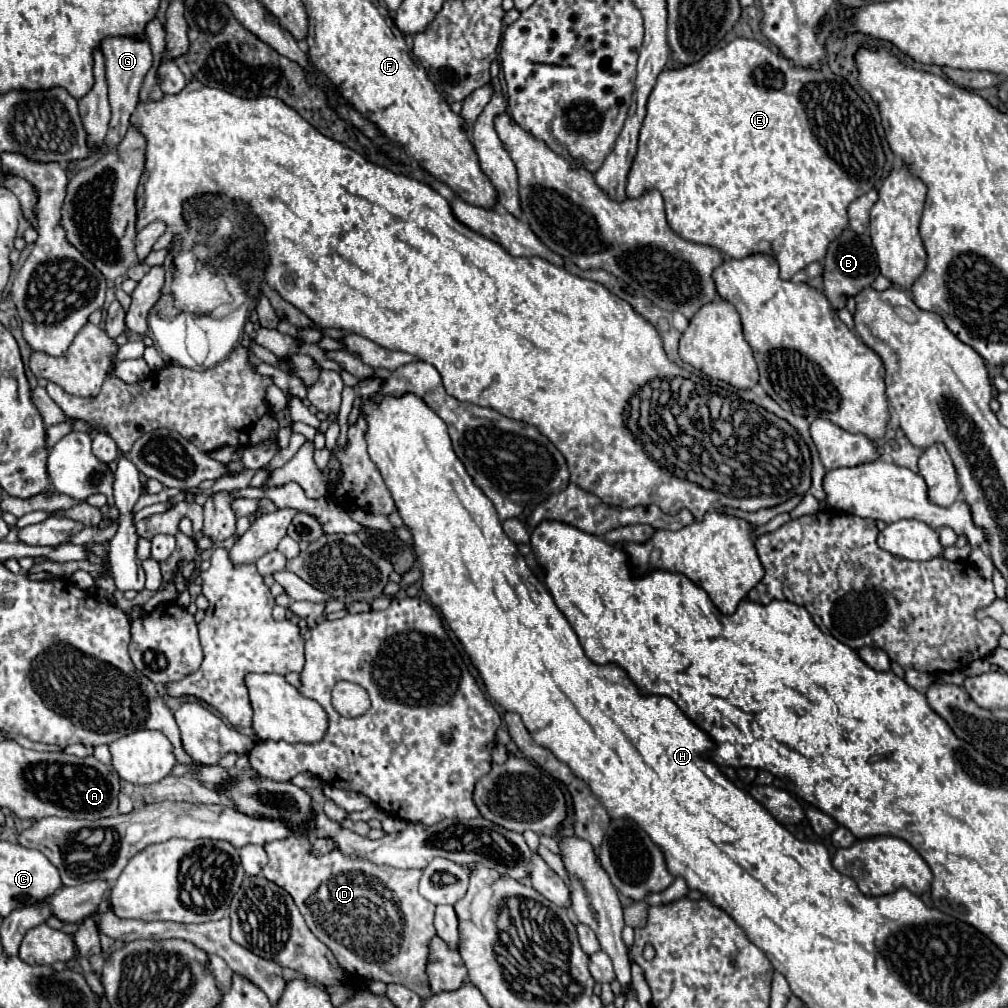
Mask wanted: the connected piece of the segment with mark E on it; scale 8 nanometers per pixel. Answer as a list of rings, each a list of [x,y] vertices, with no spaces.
[[[735,38],[725,48],[709,52],[703,60],[699,60],[699,64],[691,64],[681,70],[665,68],[659,74],[657,84],[647,102],[647,116],[643,120],[639,134],[639,150],[627,178],[627,196],[635,198],[649,188],[659,190],[665,200],[667,222],[681,238],[695,244],[713,246],[723,254],[727,254],[729,258],[743,258],[753,252],[767,252],[777,258],[781,266],[781,278],[789,280],[795,272],[807,268],[811,262],[823,260],[829,244],[835,240],[835,236],[841,236],[841,232],[849,224],[847,206],[875,188],[875,182],[879,182],[879,178],[883,176],[883,164],[885,164],[885,154],[875,130],[873,116],[863,98],[851,88],[851,84],[841,74],[835,74],[827,68],[813,70],[813,68],[795,66],[785,56],[771,52],[771,48],[763,46],[757,40]]]

